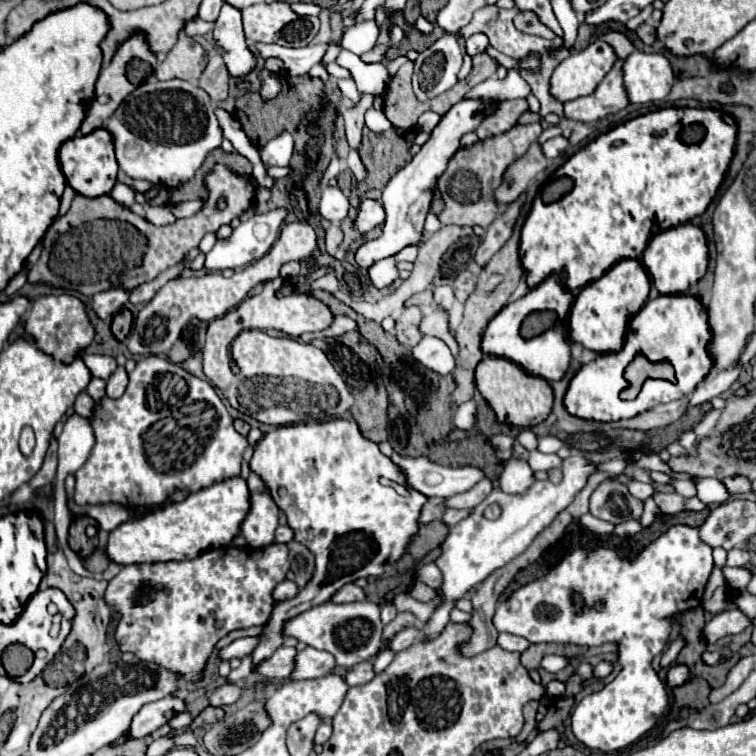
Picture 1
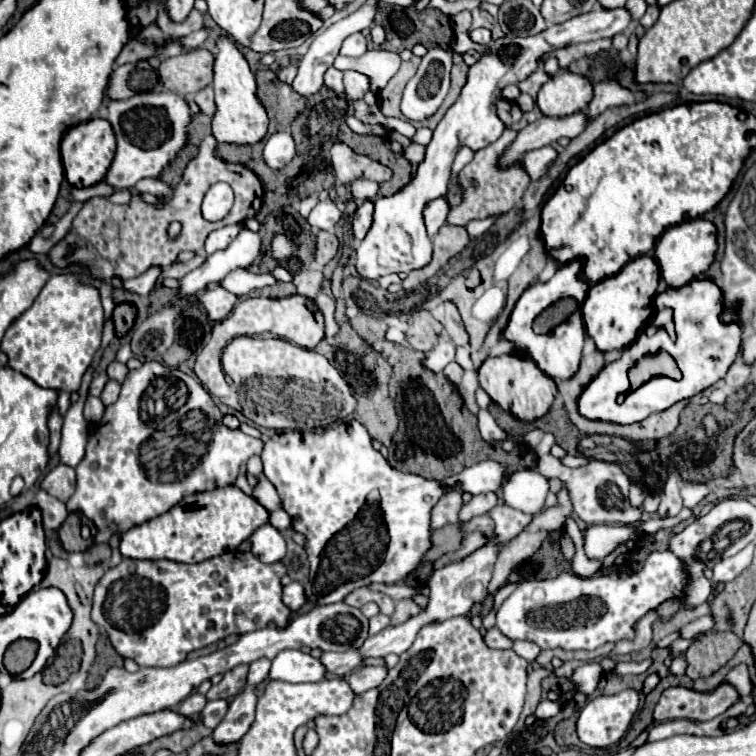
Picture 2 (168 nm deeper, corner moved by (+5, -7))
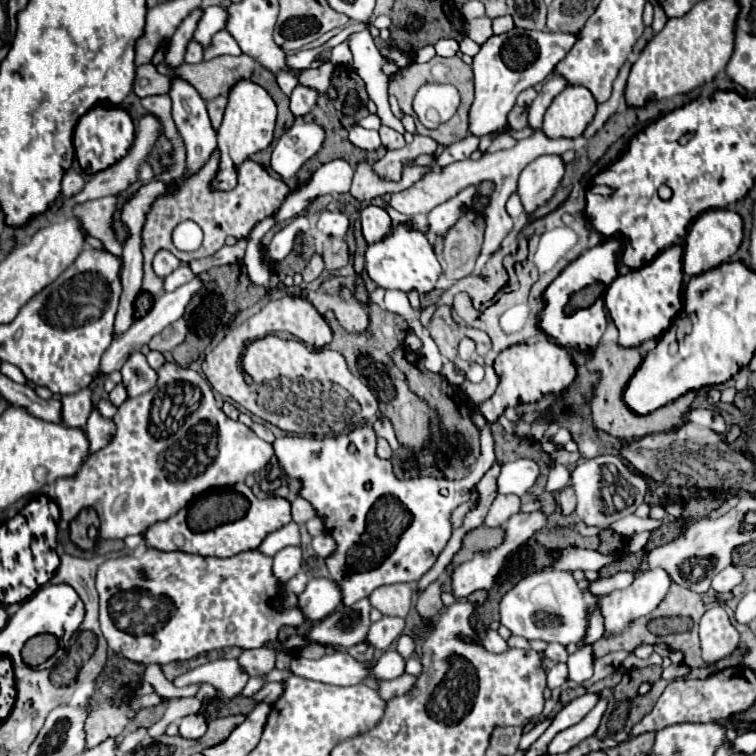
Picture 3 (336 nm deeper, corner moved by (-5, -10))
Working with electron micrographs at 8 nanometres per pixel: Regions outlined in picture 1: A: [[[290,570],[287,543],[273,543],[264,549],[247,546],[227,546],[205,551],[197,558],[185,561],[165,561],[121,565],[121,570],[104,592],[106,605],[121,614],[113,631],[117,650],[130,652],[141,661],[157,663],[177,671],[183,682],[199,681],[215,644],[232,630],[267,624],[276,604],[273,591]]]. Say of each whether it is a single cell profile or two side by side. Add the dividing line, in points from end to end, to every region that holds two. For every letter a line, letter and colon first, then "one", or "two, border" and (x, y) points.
A: one

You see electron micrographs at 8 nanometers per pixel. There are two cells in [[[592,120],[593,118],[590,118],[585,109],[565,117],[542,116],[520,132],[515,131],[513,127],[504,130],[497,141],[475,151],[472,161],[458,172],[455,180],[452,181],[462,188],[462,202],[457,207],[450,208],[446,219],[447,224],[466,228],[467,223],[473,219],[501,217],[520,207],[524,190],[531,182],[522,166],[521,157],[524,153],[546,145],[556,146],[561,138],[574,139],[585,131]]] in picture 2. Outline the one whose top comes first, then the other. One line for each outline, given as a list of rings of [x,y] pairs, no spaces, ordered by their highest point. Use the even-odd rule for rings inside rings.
[[[586,109],[565,117],[542,116],[541,119],[533,121],[518,132],[516,140],[509,145],[505,155],[500,158],[500,165],[507,167],[532,149],[539,149],[546,145],[556,146],[561,138],[574,139],[585,131],[592,120]]]
[[[513,127],[507,128],[497,141],[475,151],[472,161],[458,172],[452,182],[462,188],[462,202],[457,207],[450,208],[446,219],[447,224],[466,228],[467,223],[473,219],[483,220],[488,219],[488,217],[501,217],[520,207],[524,190],[531,182],[528,173],[522,166],[521,158],[507,167],[500,165],[500,158],[505,155],[509,145],[512,145],[516,140],[518,132]]]

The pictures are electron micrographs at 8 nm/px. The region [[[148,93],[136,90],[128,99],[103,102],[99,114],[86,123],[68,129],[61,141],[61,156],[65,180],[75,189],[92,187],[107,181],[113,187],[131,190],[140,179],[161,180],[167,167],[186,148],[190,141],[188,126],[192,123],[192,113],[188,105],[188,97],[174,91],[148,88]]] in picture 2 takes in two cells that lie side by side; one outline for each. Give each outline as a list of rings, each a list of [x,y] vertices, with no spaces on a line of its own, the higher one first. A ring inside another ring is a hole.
[[[148,88],[148,93],[136,90],[128,99],[103,102],[99,118],[110,123],[115,135],[116,150],[114,160],[108,169],[105,181],[113,187],[131,190],[140,179],[161,180],[167,167],[186,148],[190,141],[188,126],[192,123],[192,113],[188,97],[174,91]]]
[[[95,116],[86,123],[68,129],[61,141],[61,156],[65,180],[75,189],[92,187],[105,181],[108,169],[114,160],[115,135],[110,123]]]

